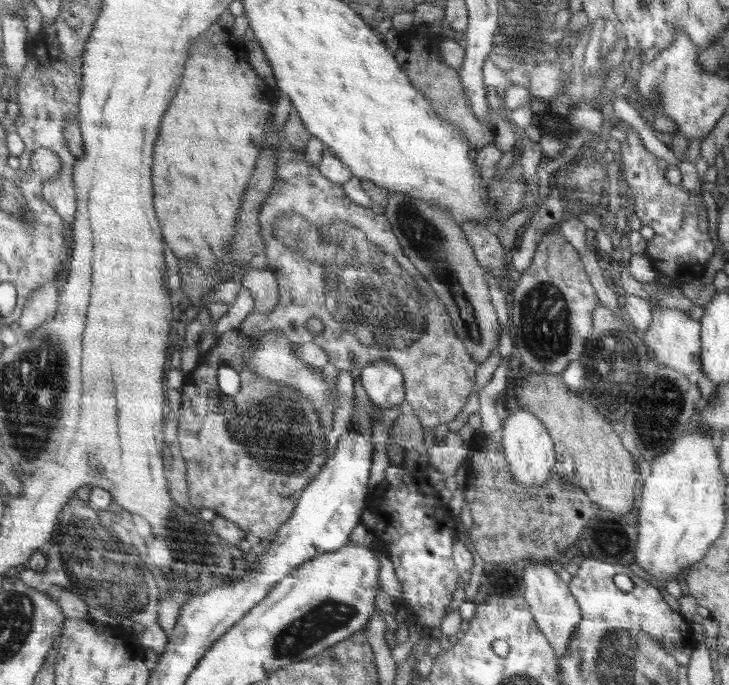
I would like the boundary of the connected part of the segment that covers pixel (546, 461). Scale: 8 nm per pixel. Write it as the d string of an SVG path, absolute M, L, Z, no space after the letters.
M520 409L509 415L502 427L502 446L509 461L509 470L513 470L514 478L520 485L542 486L550 478L550 470L554 466L553 437L547 427L533 412Z

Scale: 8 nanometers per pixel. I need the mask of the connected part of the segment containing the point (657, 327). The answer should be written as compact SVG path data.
M653 308L652 318L650 328L642 333L642 337L643 345L652 349L654 358L680 374L693 376L699 373L702 368L700 320L679 309L657 308Z

